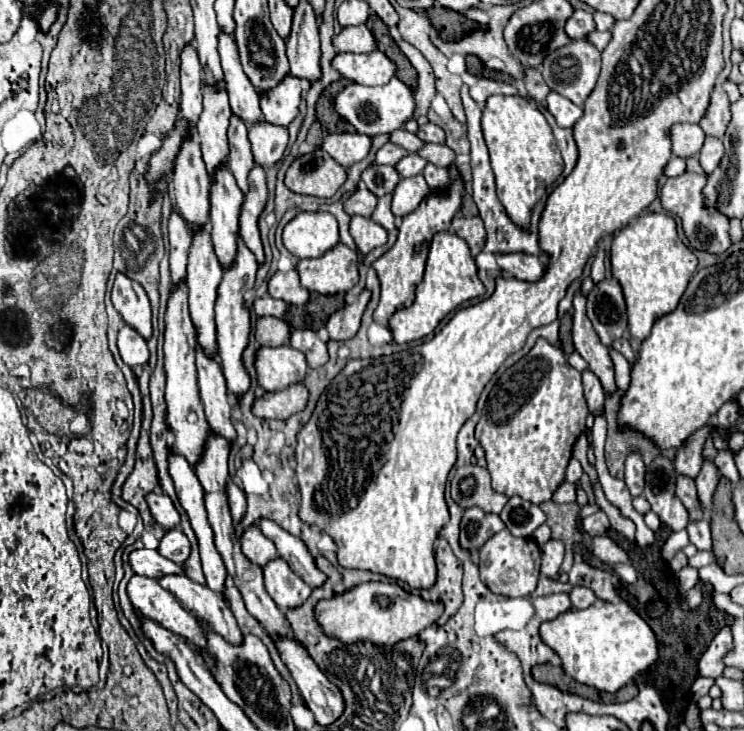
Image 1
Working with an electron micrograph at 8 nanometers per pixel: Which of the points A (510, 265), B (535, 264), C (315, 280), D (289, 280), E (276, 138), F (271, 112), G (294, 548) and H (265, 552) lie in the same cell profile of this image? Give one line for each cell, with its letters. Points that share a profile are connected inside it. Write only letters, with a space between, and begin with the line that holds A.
A B
C
D
E
F
G
H

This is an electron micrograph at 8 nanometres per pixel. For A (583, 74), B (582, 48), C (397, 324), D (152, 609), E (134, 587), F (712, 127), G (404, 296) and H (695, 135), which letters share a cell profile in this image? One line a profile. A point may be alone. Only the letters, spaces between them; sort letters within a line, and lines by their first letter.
A B
C
D E
F
G
H

